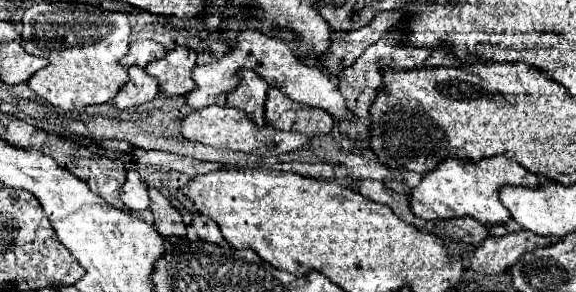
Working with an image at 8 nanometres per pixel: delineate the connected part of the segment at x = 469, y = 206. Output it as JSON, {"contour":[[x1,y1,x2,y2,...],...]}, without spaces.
{"contour":[[503,155,469,161,469,159,445,159,435,171,425,175,411,191,411,211,427,221,453,219,453,217,473,217,481,225,505,225,511,219,511,213,503,207,499,199,499,189,505,185,523,185,537,187,541,177,527,171,513,159]]}

